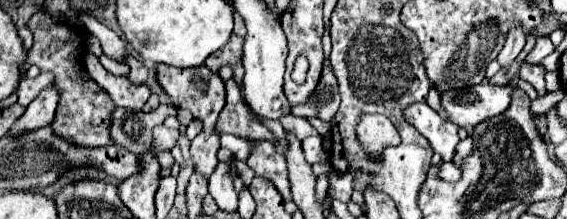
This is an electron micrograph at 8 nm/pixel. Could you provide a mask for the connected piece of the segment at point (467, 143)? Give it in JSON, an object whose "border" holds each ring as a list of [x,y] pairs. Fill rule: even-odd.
{"border":[[[472,137],[462,139],[462,141],[458,143],[458,153],[456,153],[456,157],[454,157],[454,163],[456,163],[458,167],[462,167],[464,159],[472,155],[472,149],[474,149],[474,139],[472,139]]]}

